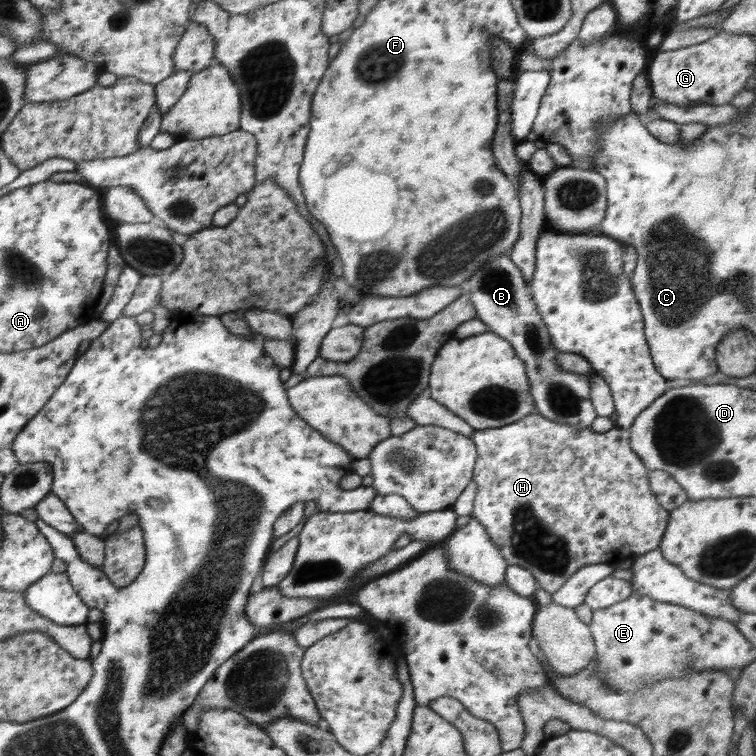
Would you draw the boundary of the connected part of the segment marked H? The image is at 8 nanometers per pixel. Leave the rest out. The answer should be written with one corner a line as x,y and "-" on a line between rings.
534,412
500,428
475,430
471,434
472,442
475,442
477,458
473,473
473,482
476,484
477,492
473,502
473,510
470,516
474,517
480,525
486,527
492,544
497,546
502,556
509,565
516,565
529,570
535,582
542,585
542,590
554,595
564,583
571,578
577,570
584,566
596,563
608,563
616,566
628,559
633,559
641,554
646,554
655,548
659,548
660,541
666,532
670,511
665,510
657,501
656,495
652,494
648,484
649,470
642,463
636,452
630,447
629,429
614,426
607,432
598,433
591,429
580,429
577,431
573,426
552,422
544,418
540,413

